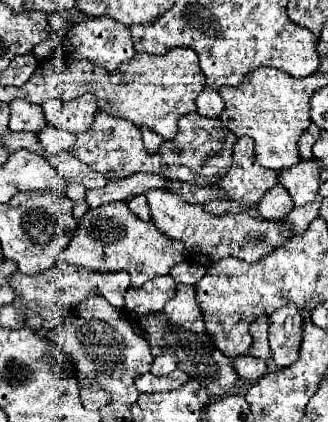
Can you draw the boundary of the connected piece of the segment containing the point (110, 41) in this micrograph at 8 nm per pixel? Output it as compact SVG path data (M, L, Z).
M99 16L99 18L89 18L81 24L75 24L69 32L69 40L63 44L65 52L69 58L73 60L81 60L87 58L93 64L105 68L105 70L115 70L115 66L119 66L121 62L131 60L131 56L135 54L133 50L133 42L131 42L131 34L129 28L119 24L117 20L109 18L109 16Z

